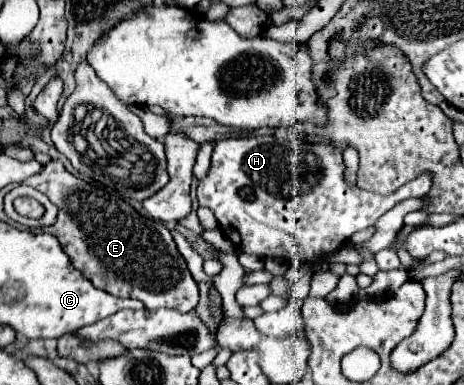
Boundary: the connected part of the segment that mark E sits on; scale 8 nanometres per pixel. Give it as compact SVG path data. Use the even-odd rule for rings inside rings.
M50 161L46 165L44 173L26 179L24 185L30 185L30 187L46 193L50 197L50 201L60 205L58 221L52 227L44 227L40 231L52 233L60 241L64 253L70 257L72 265L76 269L80 269L98 289L104 289L104 291L108 291L108 293L112 293L116 297L140 299L148 309L166 307L166 309L176 309L176 311L182 313L182 311L190 311L190 309L196 307L196 303L198 303L198 285L192 279L184 257L178 253L170 231L160 221L142 217L124 199L110 197L110 195L106 195L104 189L74 177L72 173L68 173L64 169L64 165L60 161Z

